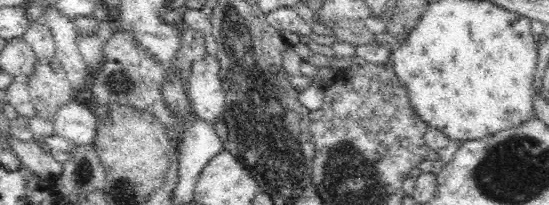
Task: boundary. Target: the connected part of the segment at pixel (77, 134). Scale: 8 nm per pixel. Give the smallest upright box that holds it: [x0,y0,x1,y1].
[55,100,97,145]

